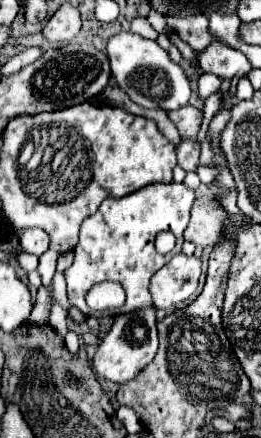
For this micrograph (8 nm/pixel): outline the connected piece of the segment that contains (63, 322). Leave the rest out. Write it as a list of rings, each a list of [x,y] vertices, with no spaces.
[[[52,304],[52,308],[50,308],[52,312],[50,312],[50,326],[54,328],[54,332],[64,340],[64,336],[66,336],[66,332],[68,332],[68,312],[60,306],[60,304]]]

